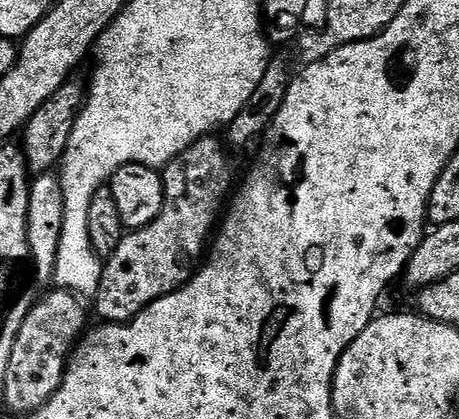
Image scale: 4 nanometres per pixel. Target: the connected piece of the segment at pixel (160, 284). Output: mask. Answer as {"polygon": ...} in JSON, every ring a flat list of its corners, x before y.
{"polygon":[[216,137,200,139,163,167,164,200,158,217,141,231,128,231,124,240,118,245,118,249,114,249,114,253,107,256,100,272,100,284,96,290,94,302,96,302,96,311,104,318,101,320,105,324,129,323,135,315,145,311,153,301,174,293,192,278,193,268,201,262,209,246,210,236,225,210,225,200,229,198,233,190,232,167,228,164,227,153,224,152,225,144,221,143,216,140]]}

